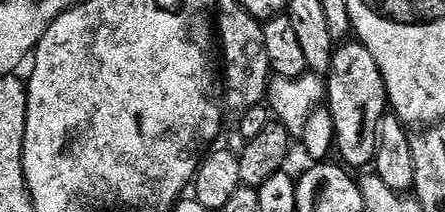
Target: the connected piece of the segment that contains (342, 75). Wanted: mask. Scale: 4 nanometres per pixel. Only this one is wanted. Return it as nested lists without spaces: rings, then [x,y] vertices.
[[[357,39],[343,44],[340,44],[332,55],[332,67],[326,80],[325,101],[333,119],[337,153],[344,157],[342,160],[352,170],[363,169],[366,165],[368,168],[375,163],[379,132],[383,127],[384,117],[389,113],[387,88],[381,75],[381,67],[377,67],[377,59],[369,55],[366,47]]]

